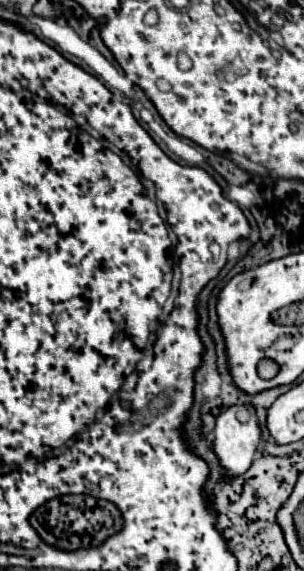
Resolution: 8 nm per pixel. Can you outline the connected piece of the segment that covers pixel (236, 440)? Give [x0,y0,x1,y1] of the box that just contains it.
[211,405,259,479]

